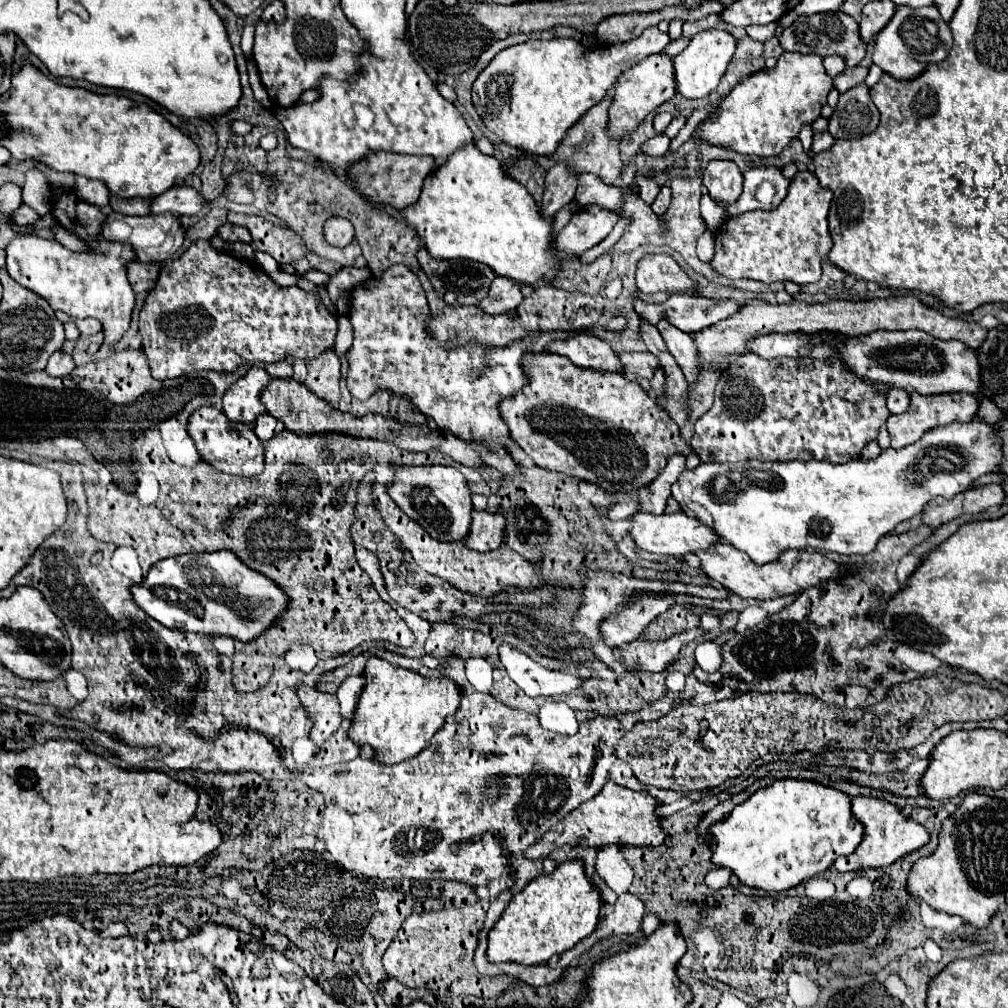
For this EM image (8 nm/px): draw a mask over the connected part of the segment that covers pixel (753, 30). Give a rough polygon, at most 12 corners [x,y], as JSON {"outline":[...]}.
{"outline":[[778,24],[746,26],[752,40],[766,42],[776,36]]}

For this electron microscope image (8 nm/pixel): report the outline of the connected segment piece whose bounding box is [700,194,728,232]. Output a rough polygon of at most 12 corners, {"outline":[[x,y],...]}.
{"outline":[[708,194],[701,197],[700,211],[707,228],[715,232],[728,218]]}

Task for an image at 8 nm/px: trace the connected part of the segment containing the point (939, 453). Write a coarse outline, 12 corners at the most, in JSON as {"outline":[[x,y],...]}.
{"outline":[[954,422],[870,462],[700,464],[672,486],[756,564],[870,554],[996,470]]}

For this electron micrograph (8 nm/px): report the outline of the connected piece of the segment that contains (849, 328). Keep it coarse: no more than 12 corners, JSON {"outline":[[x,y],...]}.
{"outline":[[914,296],[824,304],[750,300],[696,334],[706,364],[770,332],[924,330],[976,350],[986,330]]}

